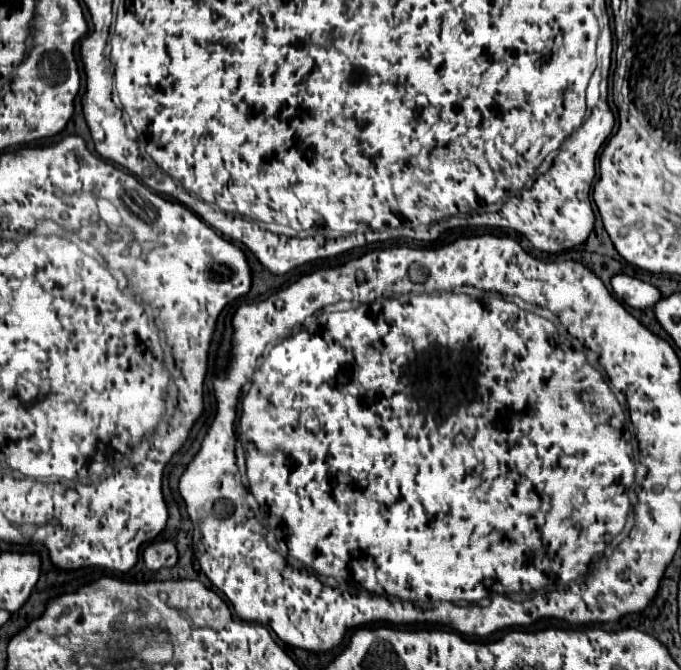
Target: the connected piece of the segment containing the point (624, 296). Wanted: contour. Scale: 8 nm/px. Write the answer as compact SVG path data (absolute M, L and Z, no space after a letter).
M615 275L611 279L611 285L615 295L633 309L645 311L655 307L657 301L661 301L661 291L655 285L645 283L641 279L633 279L629 275Z

